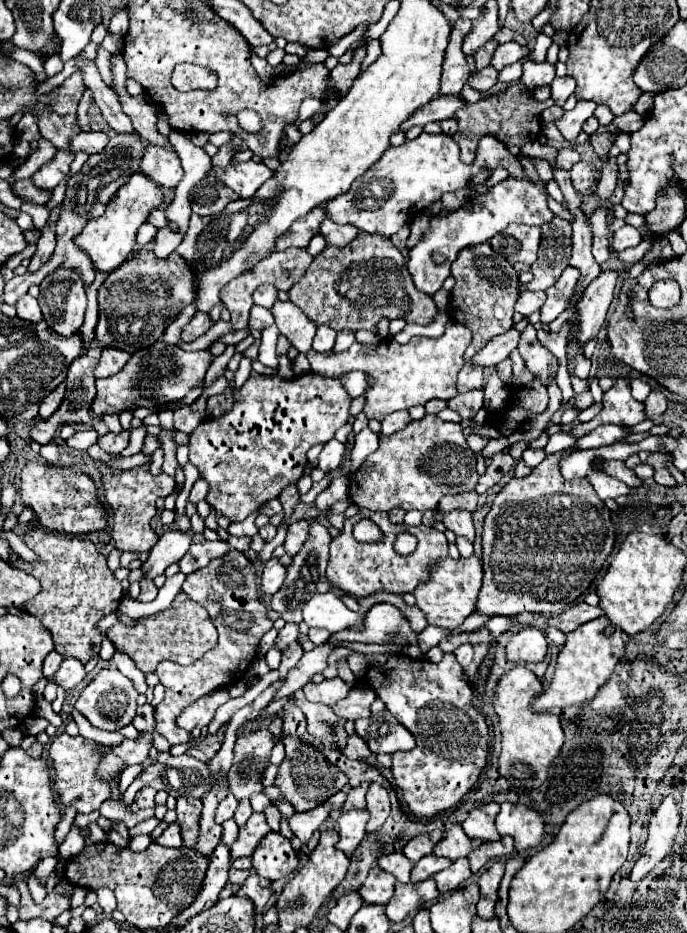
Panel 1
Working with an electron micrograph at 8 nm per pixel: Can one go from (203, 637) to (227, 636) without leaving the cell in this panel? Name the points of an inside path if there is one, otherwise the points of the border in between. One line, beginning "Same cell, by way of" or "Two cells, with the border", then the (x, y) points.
Two cells, with the border (193, 663), (218, 645), (217, 630), (206, 610)

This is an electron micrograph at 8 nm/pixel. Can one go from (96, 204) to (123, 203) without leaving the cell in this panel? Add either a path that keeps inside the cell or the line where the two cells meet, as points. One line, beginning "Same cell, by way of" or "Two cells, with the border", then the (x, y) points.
Two cells, with the border (84, 229), (91, 219), (99, 218), (99, 215), (106, 212), (107, 205), (109, 205), (111, 199), (115, 198), (118, 190), (125, 186), (131, 177)

